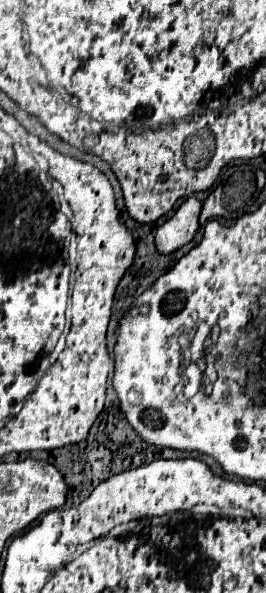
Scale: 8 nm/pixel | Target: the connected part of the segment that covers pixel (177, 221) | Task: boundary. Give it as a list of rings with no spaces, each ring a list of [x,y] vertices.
[[[188,198],[172,218],[168,218],[154,236],[156,250],[160,254],[172,254],[178,248],[192,242],[194,234],[198,232],[198,216],[202,204],[196,198]]]

